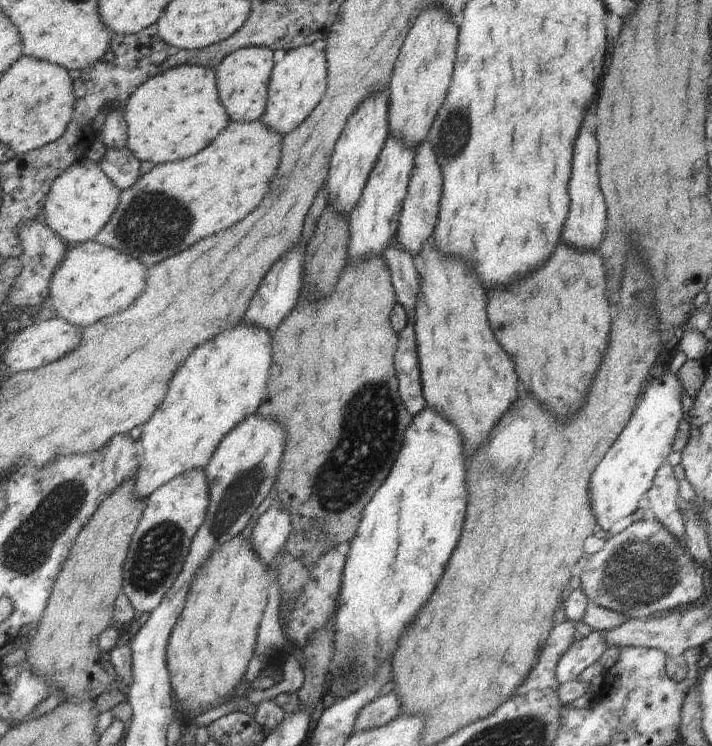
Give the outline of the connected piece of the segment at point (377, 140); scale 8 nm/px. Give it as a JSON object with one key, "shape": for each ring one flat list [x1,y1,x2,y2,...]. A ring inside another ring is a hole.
{"shape":[[383,89,368,97,350,117,330,163,330,177,325,186,330,193,328,200,344,215,349,216,358,206,390,134,390,92]]}

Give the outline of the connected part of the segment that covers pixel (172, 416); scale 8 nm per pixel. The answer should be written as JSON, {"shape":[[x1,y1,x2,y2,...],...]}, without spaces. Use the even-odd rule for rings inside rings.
{"shape":[[239,322,237,326,223,330,219,338,199,346,191,358,183,364,179,374,171,380,166,400,159,406,150,422,141,426,142,435,139,439,141,462,137,474,136,495,150,498,158,489,173,481,176,477,193,471,206,469,214,458,219,444,240,423,257,412,267,394,267,382,271,376,271,342,272,335,268,329,252,323]]}

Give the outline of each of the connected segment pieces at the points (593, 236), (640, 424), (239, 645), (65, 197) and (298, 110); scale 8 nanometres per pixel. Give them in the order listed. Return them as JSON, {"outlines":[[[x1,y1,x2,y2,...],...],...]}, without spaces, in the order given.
{"outlines":[[[581,124,575,138,575,170,571,170,571,218,567,220,567,232,563,240,575,248,595,250,605,230,605,202,597,186,597,140,587,124]],[[669,370,643,390,632,416,604,458,591,474,590,506,594,516,599,518,599,529,608,531,609,526,633,514,638,502,653,485,656,471,666,463,666,457,672,452,679,421,685,416,681,403,682,387,678,377]],[[239,535,225,545,220,545,215,554,207,558,207,566,199,570,199,578,191,582,191,594,187,594,187,610,183,610,183,618,179,618,179,624,175,626,168,647,168,668,171,672,172,688,177,701,185,706,188,714,184,720,219,707,245,680,258,646,260,627,266,614,269,569,258,556,251,536,247,539]],[[80,159,55,180,44,210,46,226,65,243,81,245,95,241,114,217,121,196,121,190,106,176,97,162]],[[306,45,287,52,283,60,274,67,266,114,263,114,260,122,271,126,271,130,279,130,283,138,299,129,323,101,328,88,328,78,328,59,325,51,317,51,313,46]]]}

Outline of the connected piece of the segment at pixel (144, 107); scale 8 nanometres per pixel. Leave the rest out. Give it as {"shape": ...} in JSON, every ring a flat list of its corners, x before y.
{"shape":[[196,65,179,66,151,78,132,93,123,112,128,125,126,147,140,162,154,165,200,154,231,122,219,95,215,70]]}

